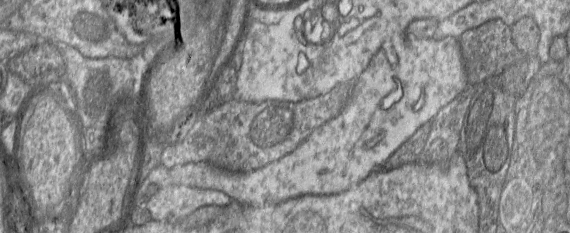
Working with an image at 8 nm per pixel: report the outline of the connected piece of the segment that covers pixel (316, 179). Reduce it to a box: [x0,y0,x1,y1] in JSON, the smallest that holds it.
[169,33,468,206]

